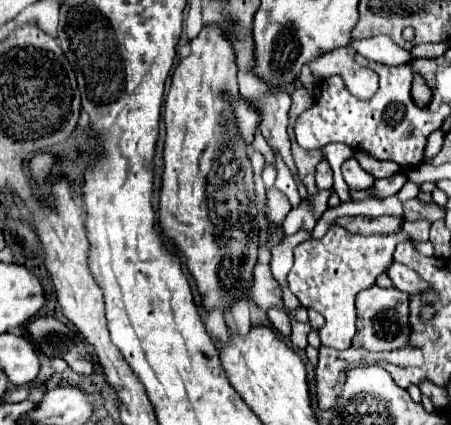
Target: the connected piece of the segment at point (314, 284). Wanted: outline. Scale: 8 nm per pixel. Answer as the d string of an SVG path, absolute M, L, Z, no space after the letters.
M414 221L404 223L404 235L350 235L342 227L334 225L320 241L304 241L294 247L294 267L288 273L290 291L298 297L302 307L312 307L324 315L326 323L318 329L322 345L334 349L348 349L350 341L356 333L356 309L354 299L362 289L370 289L378 275L386 271L392 263L392 253L398 241L406 241L408 237L422 241L428 239L430 223Z

